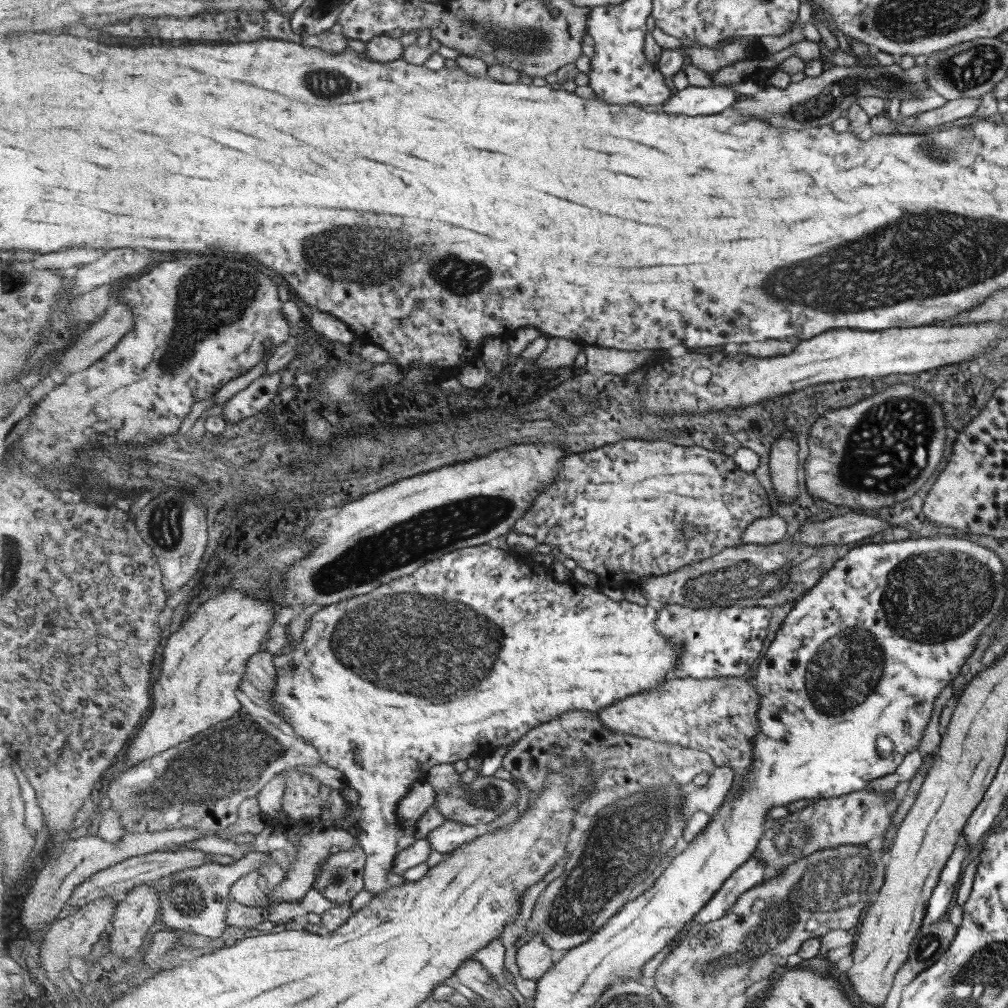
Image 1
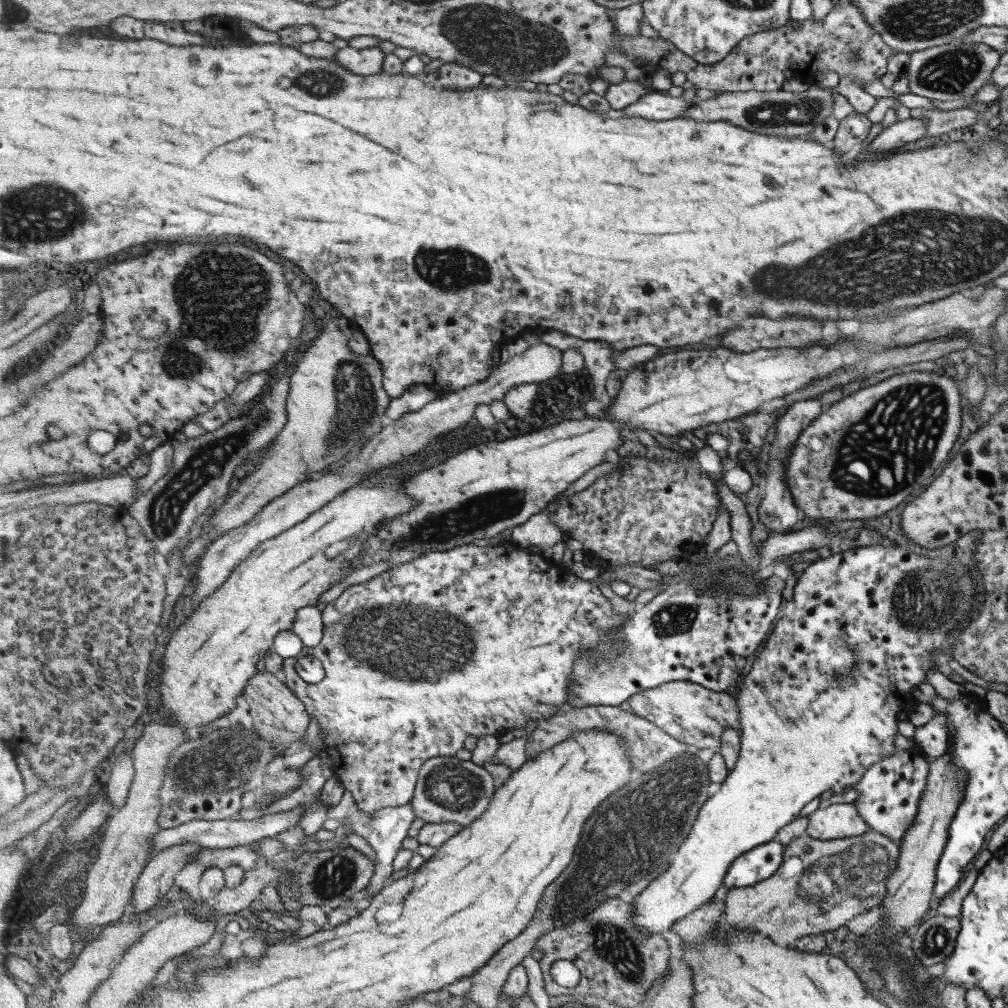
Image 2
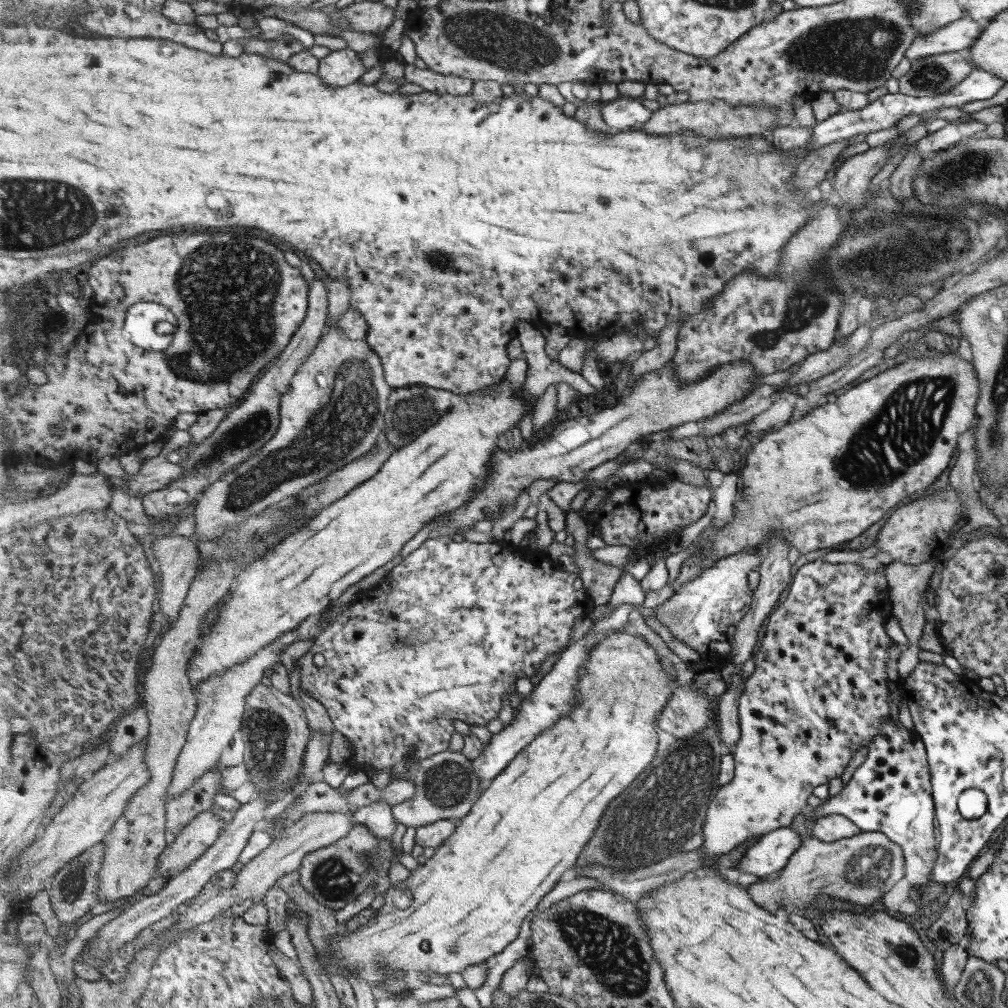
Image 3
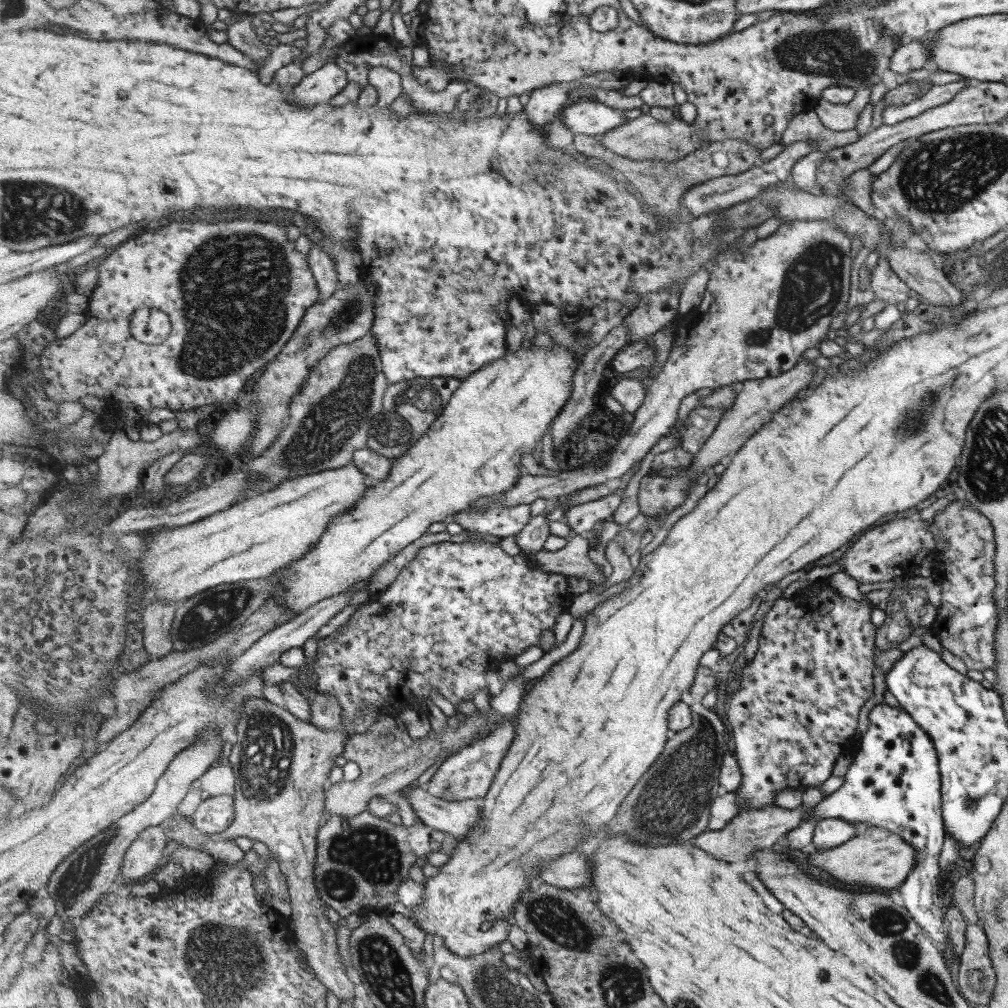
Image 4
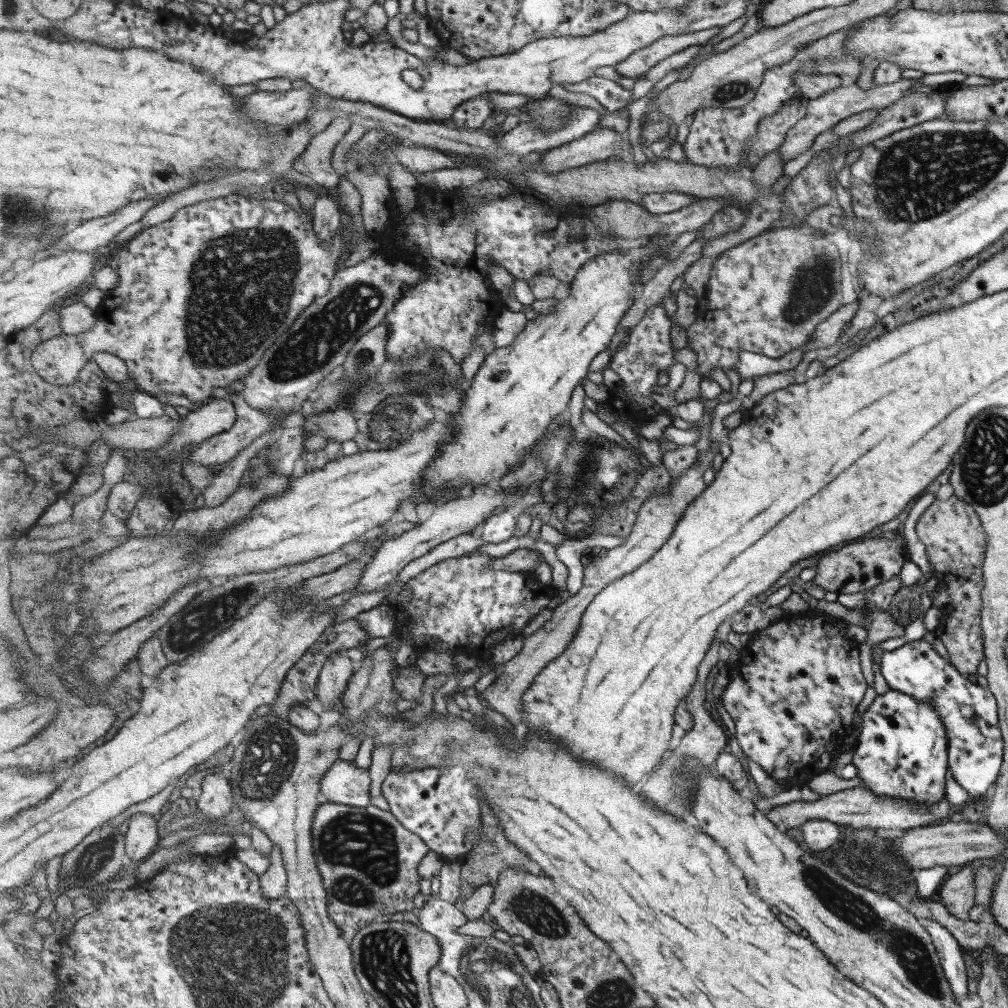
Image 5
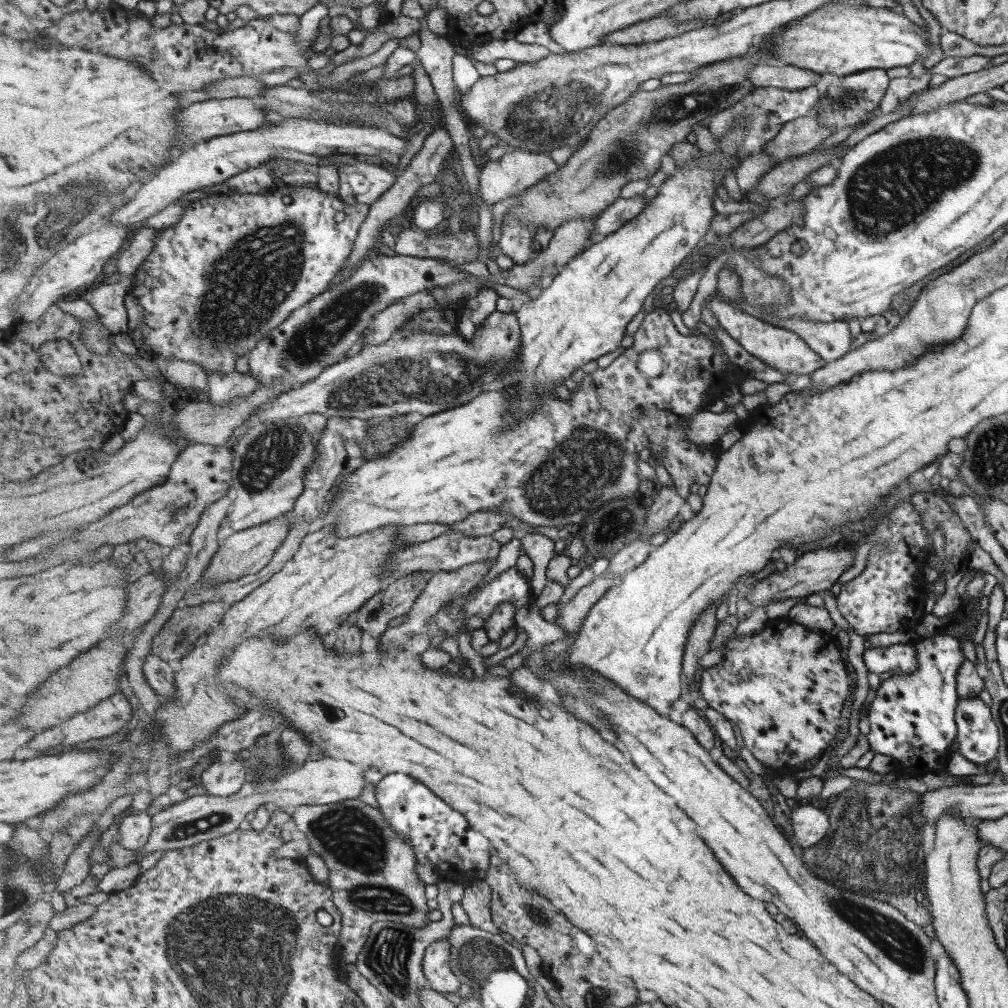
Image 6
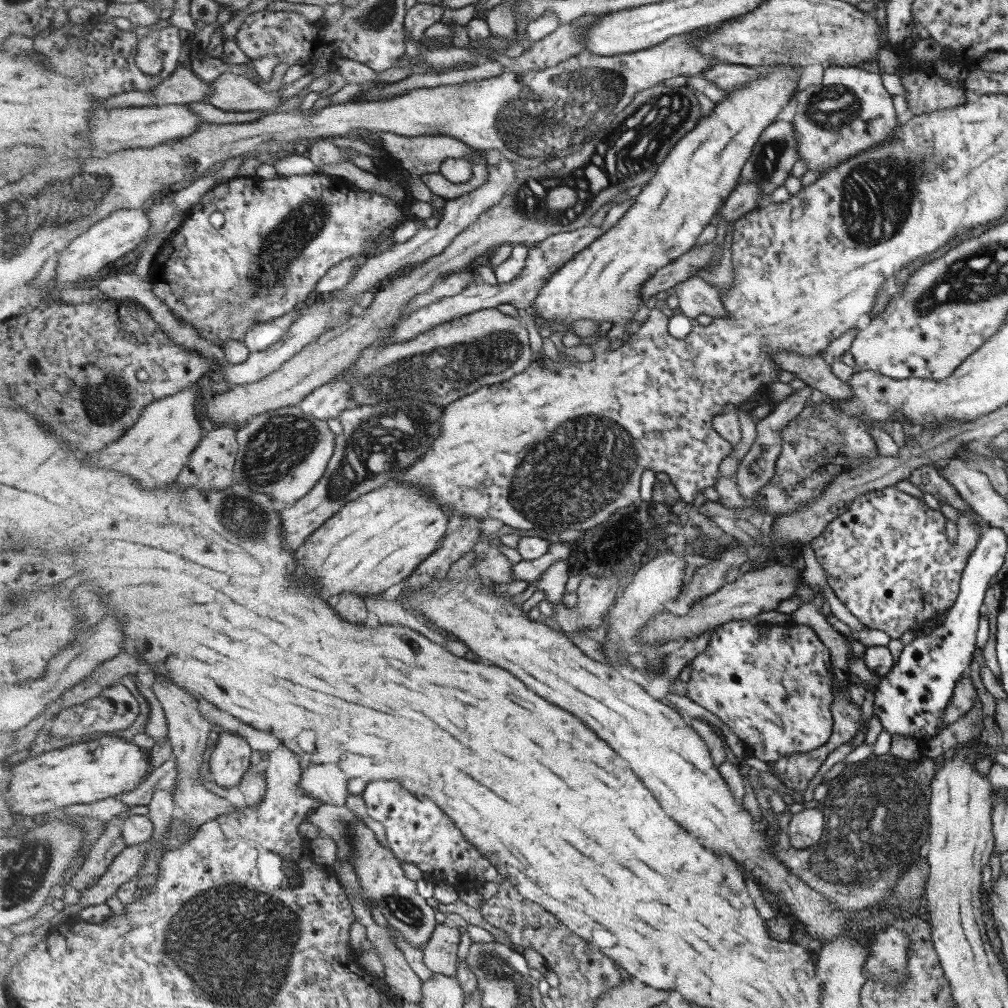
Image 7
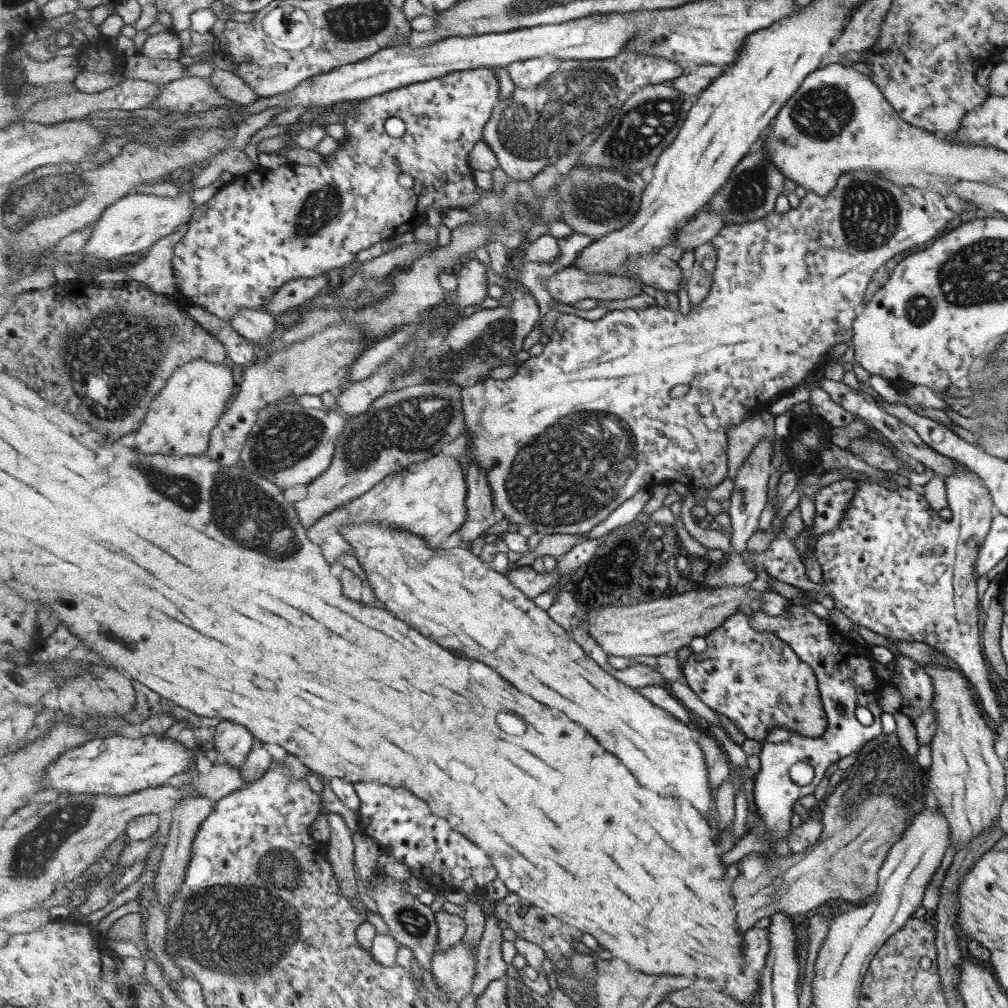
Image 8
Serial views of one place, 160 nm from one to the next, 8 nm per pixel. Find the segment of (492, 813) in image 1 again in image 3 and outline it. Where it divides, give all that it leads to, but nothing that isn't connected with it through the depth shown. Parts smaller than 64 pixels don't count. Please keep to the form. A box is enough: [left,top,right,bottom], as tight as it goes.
[392,750,483,828]

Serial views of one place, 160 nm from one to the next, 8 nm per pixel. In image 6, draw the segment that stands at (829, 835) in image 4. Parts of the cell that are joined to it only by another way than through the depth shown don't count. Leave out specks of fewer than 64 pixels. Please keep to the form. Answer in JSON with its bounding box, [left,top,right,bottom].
[789,805,828,848]

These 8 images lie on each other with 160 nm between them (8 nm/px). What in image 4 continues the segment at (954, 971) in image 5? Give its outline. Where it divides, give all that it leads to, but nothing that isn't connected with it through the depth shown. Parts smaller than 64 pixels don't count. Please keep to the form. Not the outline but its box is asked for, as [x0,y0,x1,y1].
[781,702,948,951]

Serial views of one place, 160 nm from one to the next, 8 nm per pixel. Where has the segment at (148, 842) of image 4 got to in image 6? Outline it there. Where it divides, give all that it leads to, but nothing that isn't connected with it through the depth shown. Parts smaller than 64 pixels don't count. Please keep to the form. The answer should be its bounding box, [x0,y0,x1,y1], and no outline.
[118,811,152,850]

